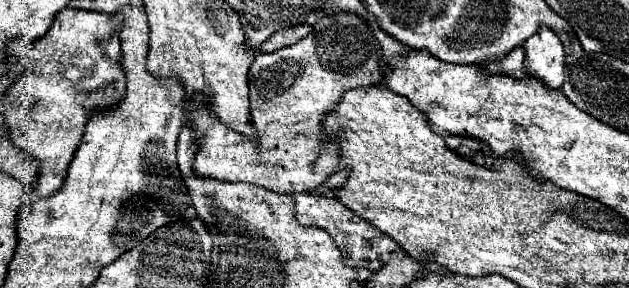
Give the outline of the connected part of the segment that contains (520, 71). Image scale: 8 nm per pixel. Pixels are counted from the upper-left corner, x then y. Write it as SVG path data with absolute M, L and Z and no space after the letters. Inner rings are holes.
M517 47L515 51L511 51L511 55L507 55L507 59L483 61L481 65L491 73L505 73L505 75L511 75L517 79L527 77L527 71L523 67L523 47Z

